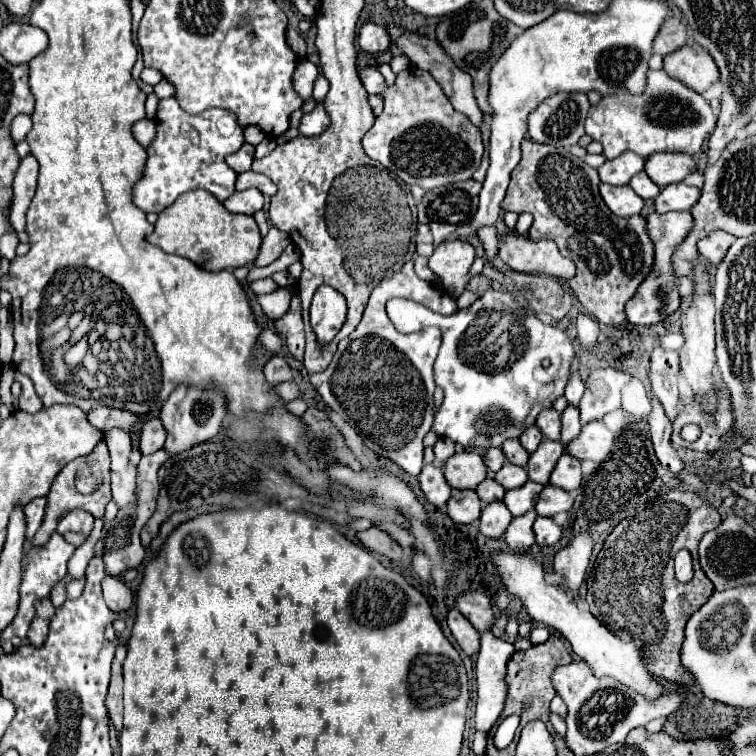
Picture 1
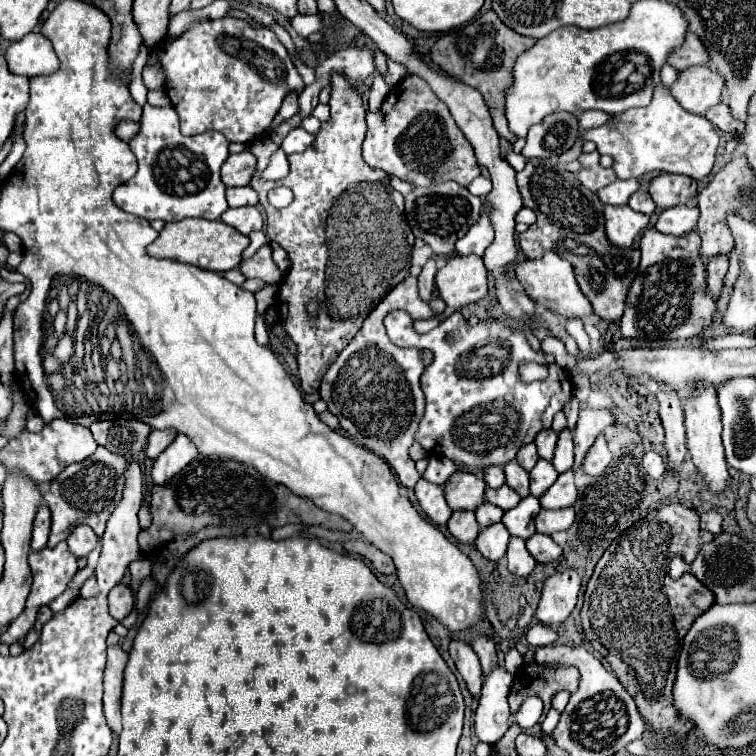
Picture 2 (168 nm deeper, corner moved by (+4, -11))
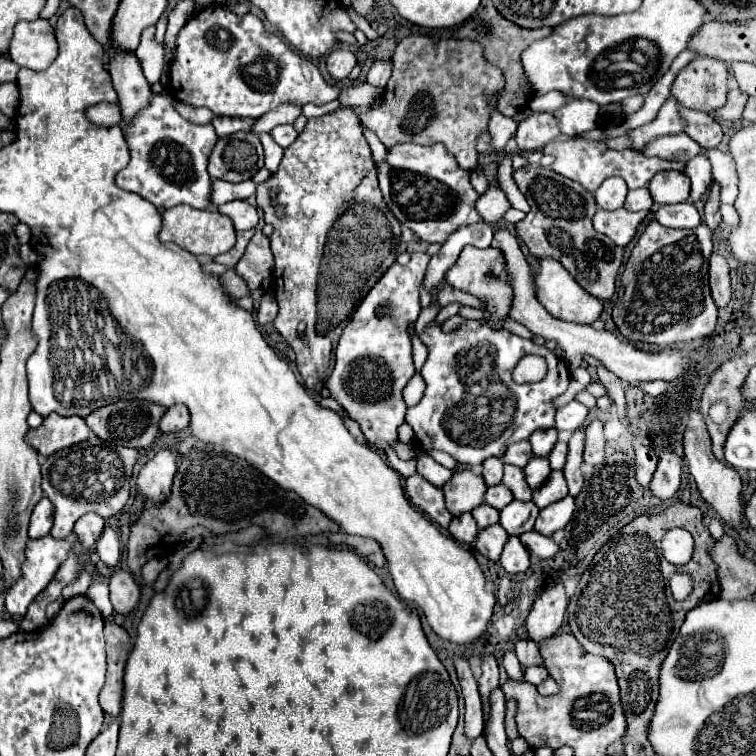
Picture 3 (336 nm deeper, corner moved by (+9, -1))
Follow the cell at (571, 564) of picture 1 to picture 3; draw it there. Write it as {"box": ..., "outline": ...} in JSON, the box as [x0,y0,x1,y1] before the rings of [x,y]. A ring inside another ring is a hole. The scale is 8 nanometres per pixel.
{"box":[527,584,569,642],"outline":[[[553,584],[551,588],[543,590],[537,600],[531,606],[531,612],[527,616],[527,630],[529,638],[533,642],[541,642],[545,638],[551,638],[565,616],[565,608],[569,604],[569,598],[565,594],[563,584]]]}

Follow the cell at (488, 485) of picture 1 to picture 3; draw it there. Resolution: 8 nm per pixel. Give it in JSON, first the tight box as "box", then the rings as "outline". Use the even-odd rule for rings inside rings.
{"box":[471,502,499,528],"outline":[[[485,502],[479,504],[471,514],[473,514],[473,518],[475,518],[475,522],[477,522],[479,528],[485,528],[485,526],[491,526],[491,524],[499,522],[499,510],[491,508],[491,506],[485,504]]]}

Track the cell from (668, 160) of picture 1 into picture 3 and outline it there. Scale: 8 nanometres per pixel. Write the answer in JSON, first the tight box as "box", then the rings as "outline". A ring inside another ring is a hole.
{"box":[647,170,691,204],"outline":[[[663,170],[651,178],[647,188],[655,202],[677,204],[677,202],[685,202],[689,198],[691,182],[687,182],[687,176],[683,172]]]}

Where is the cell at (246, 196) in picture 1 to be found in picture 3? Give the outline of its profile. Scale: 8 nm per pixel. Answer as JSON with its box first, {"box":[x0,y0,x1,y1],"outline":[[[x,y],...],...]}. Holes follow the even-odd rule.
{"box":[219,200,259,230],"outline":[[[233,200],[233,202],[227,202],[223,206],[219,206],[219,212],[229,216],[235,224],[237,230],[249,230],[249,228],[255,228],[257,222],[259,222],[259,212],[255,206],[251,206],[249,202],[245,200]]]}

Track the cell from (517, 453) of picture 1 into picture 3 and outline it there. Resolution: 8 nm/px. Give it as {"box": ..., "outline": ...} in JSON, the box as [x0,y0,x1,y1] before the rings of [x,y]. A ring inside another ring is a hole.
{"box":[503,464,531,500],"outline":[[[505,464],[505,476],[503,476],[503,484],[513,492],[513,496],[517,500],[531,500],[531,488],[525,482],[525,474],[521,468]]]}

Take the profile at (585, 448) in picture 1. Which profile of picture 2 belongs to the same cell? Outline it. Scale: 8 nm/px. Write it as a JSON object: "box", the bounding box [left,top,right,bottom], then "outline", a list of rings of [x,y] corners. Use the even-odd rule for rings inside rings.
{"box":[582,434,612,476],"outline":[[[600,434],[594,442],[594,446],[588,450],[586,458],[584,458],[584,464],[582,464],[582,470],[590,476],[600,476],[606,466],[610,464],[612,460],[612,452],[608,450],[608,444],[606,444],[606,438]]]}

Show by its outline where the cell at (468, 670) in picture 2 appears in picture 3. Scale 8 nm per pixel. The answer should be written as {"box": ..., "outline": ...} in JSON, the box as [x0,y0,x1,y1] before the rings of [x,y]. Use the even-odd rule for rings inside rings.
{"box":[453,656,483,740],"outline":[[[463,656],[453,658],[457,676],[461,682],[463,698],[465,698],[465,734],[473,740],[483,732],[483,704],[477,690],[477,680],[473,678],[473,672],[469,668],[469,662]]]}

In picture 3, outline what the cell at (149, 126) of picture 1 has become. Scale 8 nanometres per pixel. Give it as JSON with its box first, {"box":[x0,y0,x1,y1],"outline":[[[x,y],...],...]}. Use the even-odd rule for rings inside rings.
{"box":[87,102,121,126],"outline":[[[101,102],[87,108],[87,118],[101,126],[115,126],[115,124],[121,124],[121,110],[119,110],[119,104]]]}

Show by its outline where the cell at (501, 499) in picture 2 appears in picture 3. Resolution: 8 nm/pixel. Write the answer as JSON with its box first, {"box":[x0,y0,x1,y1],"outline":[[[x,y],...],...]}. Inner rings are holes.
{"box":[485,484,513,510],"outline":[[[495,484],[495,486],[489,486],[487,492],[485,492],[485,502],[497,510],[505,508],[509,502],[513,500],[513,494],[511,490],[505,486],[505,484]]]}

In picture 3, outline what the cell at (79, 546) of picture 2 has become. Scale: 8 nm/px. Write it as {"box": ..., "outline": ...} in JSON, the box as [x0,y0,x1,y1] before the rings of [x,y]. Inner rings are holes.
{"box":[73,514,105,550],"outline":[[[85,514],[83,518],[79,518],[75,522],[73,534],[79,538],[79,542],[83,544],[83,548],[93,550],[95,542],[99,540],[99,536],[103,532],[103,526],[105,526],[103,518],[99,518],[97,514]]]}

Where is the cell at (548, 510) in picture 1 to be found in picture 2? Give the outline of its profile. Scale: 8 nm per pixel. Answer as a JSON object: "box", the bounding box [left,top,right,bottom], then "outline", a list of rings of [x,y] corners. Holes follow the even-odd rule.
{"box":[536,508,574,534],"outline":[[[574,508],[564,510],[540,510],[536,516],[536,530],[540,534],[554,534],[558,530],[568,530],[574,522]]]}

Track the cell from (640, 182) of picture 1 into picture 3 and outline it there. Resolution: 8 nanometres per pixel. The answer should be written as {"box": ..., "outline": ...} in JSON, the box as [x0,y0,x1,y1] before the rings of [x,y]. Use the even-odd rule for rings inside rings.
{"box":[625,188,653,210],"outline":[[[635,188],[635,190],[629,190],[627,194],[627,200],[625,200],[625,208],[627,210],[649,210],[653,204],[653,198],[649,194],[647,188]]]}

